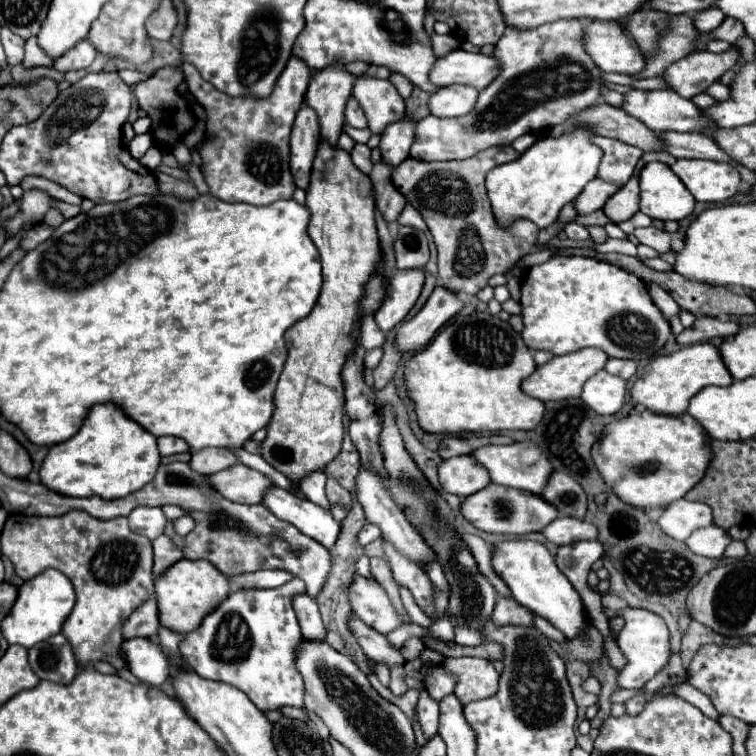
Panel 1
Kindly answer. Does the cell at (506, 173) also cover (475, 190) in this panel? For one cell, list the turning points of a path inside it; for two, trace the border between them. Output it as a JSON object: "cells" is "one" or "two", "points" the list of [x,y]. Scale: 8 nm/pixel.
{"cells":"two","points":[[520,155],[518,160],[495,166],[486,175],[485,186],[487,194],[497,224],[502,229],[510,229],[520,219],[530,220],[540,229]]}

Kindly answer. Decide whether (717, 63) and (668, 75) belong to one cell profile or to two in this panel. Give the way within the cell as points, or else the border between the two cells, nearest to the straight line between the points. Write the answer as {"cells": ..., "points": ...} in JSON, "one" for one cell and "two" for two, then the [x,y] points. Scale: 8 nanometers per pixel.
{"cells":"one","points":[[688,74]]}

